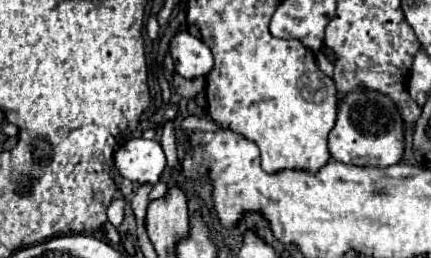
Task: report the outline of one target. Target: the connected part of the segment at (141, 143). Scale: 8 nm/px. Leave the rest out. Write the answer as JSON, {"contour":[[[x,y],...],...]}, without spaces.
{"contour":[[[130,138],[124,142],[116,150],[114,162],[124,178],[138,184],[156,184],[166,168],[166,156],[160,142],[144,138]]]}

